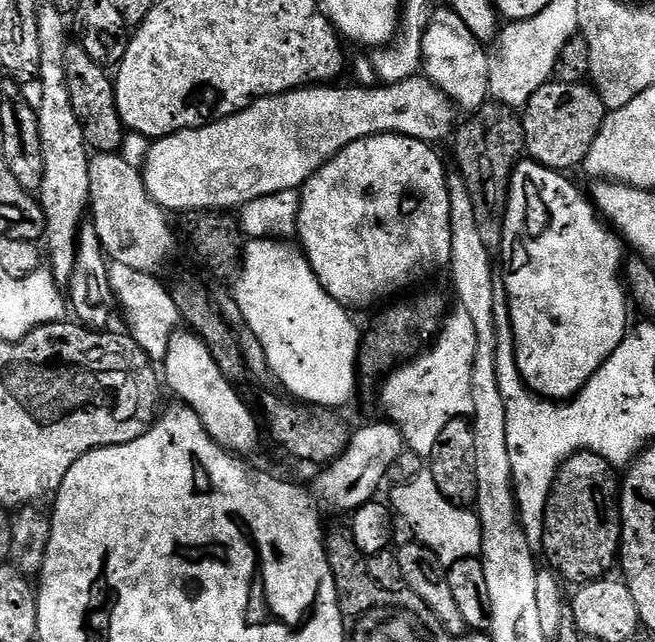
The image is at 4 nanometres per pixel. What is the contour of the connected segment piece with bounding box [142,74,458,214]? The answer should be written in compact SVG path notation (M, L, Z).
M417 74L408 80L399 81L396 84L381 83L378 88L332 88L336 86L305 86L302 88L293 88L291 92L283 92L277 96L264 96L261 100L253 100L252 105L243 108L240 112L235 112L232 116L226 117L213 124L207 124L201 128L191 128L190 130L182 130L175 132L169 136L161 136L149 147L148 156L144 159L142 175L144 177L144 185L150 194L150 198L159 208L167 210L169 213L187 214L190 212L207 212L209 210L239 210L244 205L254 202L263 196L273 196L279 192L291 192L293 190L303 189L308 183L308 179L317 172L322 165L327 164L329 160L333 160L337 154L346 146L350 146L354 142L358 142L367 136L381 136L389 132L390 134L398 134L399 136L409 136L415 140L423 140L425 144L435 145L436 140L444 140L453 135L454 129L457 127L458 109L453 104L452 99L445 94L438 86L434 86L423 75Z

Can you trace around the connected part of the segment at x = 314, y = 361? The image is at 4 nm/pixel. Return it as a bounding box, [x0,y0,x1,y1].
[234,239,362,406]

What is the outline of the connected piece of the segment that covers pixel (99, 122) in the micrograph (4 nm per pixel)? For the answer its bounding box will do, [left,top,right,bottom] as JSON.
[63,42,126,153]

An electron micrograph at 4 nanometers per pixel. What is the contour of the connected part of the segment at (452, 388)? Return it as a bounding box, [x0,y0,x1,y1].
[382,307,478,458]

